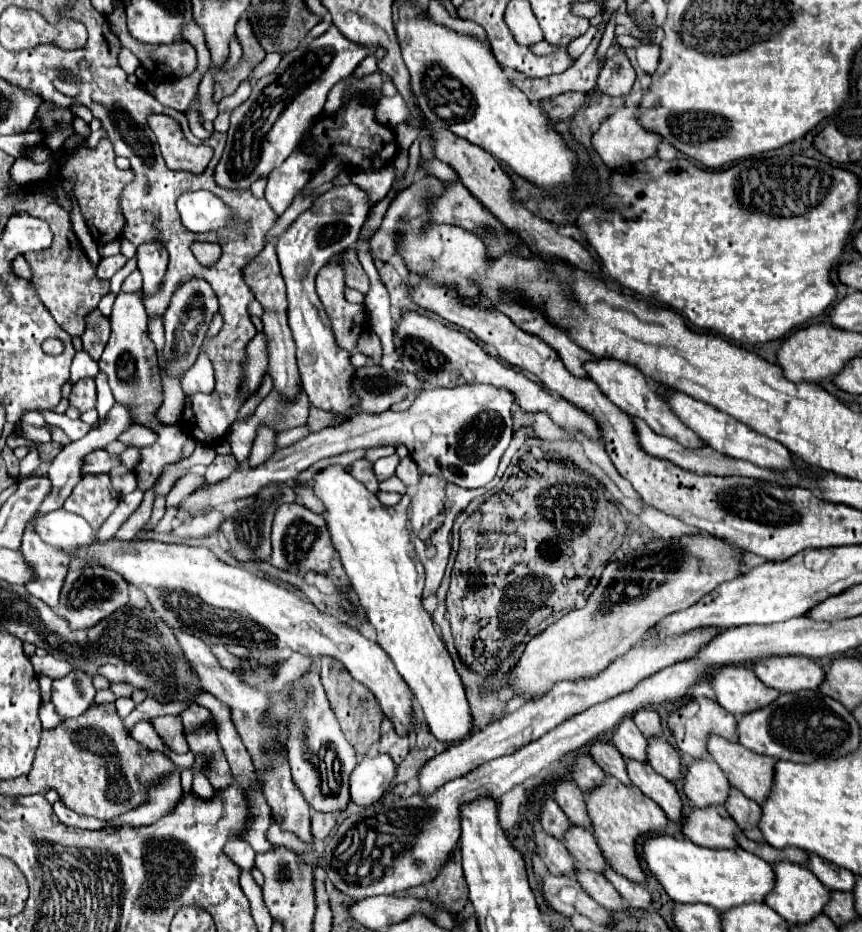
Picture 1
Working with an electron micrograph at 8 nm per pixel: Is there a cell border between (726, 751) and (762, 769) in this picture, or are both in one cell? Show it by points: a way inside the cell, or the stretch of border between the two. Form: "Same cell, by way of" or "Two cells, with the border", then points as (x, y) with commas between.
Same cell, by way of (743, 764)

